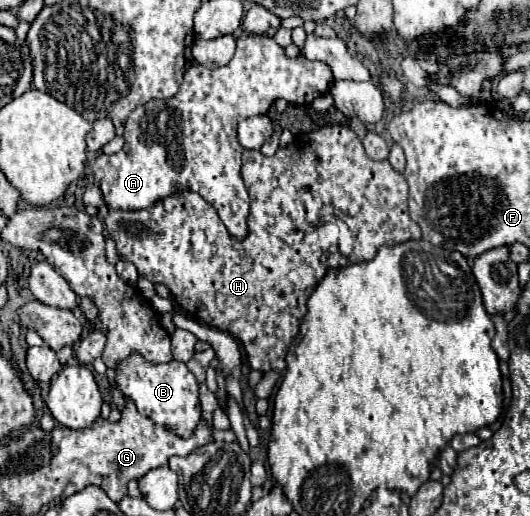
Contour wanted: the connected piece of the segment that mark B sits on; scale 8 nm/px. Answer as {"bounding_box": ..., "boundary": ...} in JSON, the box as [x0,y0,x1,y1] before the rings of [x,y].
{"bounding_box":[117,355,201,439],"boundary":[[[131,355],[117,367],[119,389],[125,397],[133,399],[137,411],[151,419],[155,425],[165,427],[173,435],[189,439],[195,433],[195,427],[201,421],[201,401],[199,401],[199,383],[195,375],[185,367],[185,363],[169,361],[161,365],[147,363],[141,355]]]}

